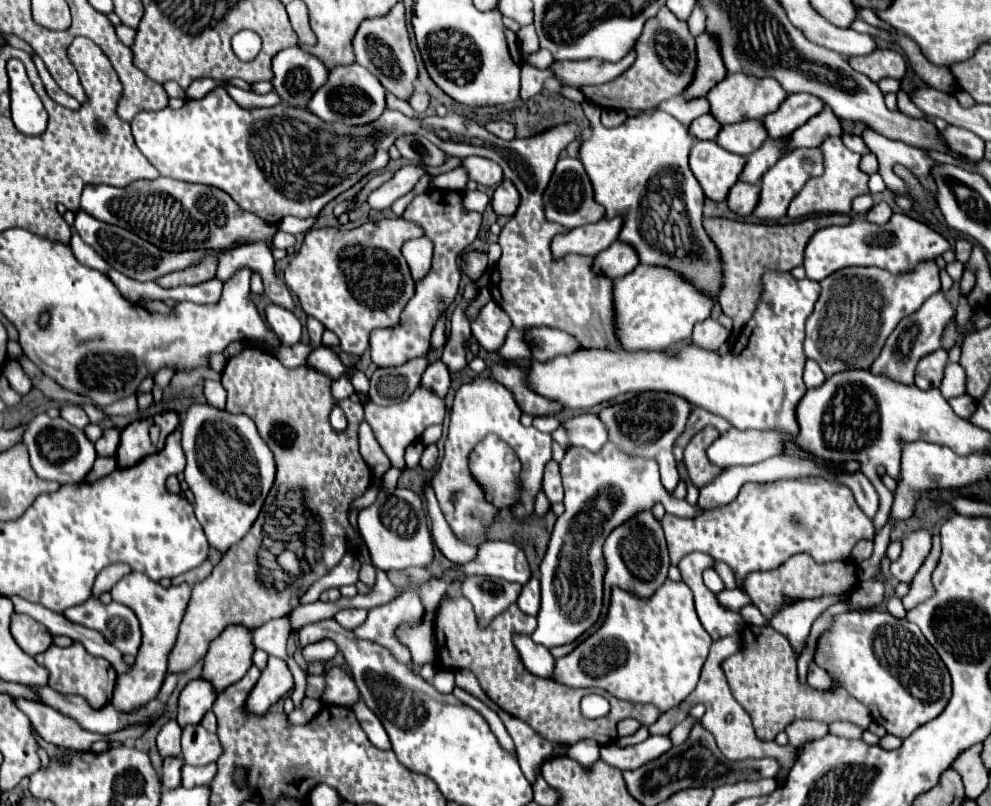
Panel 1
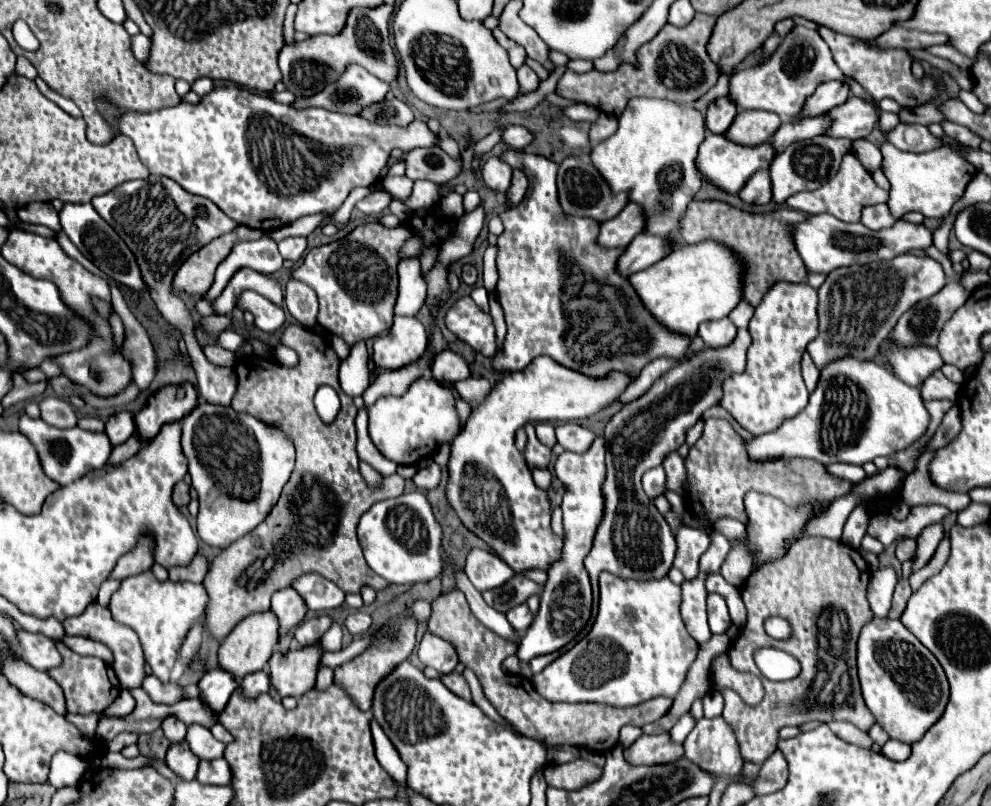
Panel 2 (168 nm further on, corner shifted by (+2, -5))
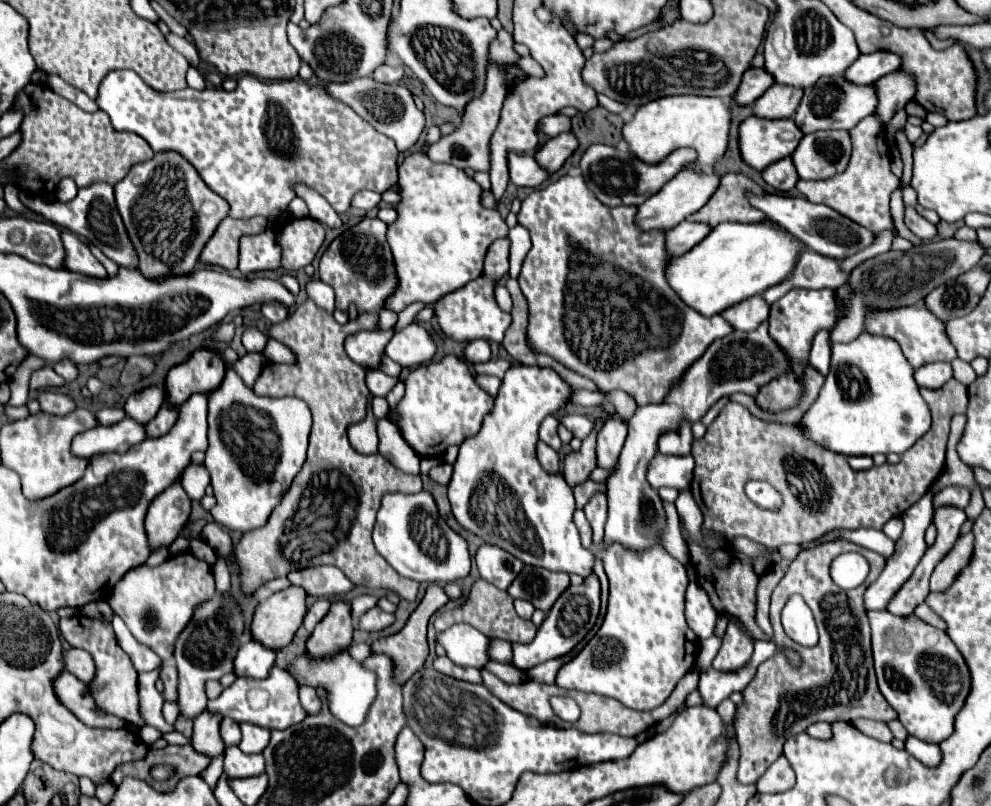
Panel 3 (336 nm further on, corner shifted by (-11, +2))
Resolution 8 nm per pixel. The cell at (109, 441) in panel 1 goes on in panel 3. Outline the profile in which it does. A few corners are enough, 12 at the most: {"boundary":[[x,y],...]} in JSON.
{"boundary":[[149,386],[125,402],[125,414],[147,424],[165,402],[163,386]]}

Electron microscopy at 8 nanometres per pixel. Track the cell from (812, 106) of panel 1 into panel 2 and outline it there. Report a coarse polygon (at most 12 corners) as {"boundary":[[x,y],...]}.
{"boundary":[[842,81],[822,83],[802,111],[830,111],[844,103],[850,87]]}

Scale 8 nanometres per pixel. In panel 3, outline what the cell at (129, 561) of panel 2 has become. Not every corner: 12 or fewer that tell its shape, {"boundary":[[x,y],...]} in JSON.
{"boundary":[[179,482],[151,502],[145,532],[151,552],[185,528],[191,500]]}

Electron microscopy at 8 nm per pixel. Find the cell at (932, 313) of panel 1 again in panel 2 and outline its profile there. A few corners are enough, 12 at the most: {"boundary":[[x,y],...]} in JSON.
{"boundary":[[960,281],[910,307],[896,343],[934,347],[944,323],[968,301]]}

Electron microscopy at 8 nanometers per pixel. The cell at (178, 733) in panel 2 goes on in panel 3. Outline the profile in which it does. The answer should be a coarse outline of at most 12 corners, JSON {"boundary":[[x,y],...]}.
{"boundary":[[231,596],[201,604],[175,644],[179,712],[233,670],[245,632]]}

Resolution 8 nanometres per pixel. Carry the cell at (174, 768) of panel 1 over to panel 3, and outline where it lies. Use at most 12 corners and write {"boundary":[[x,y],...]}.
{"boundary":[[201,712],[193,720],[191,746],[209,758],[223,754],[221,716]]}

